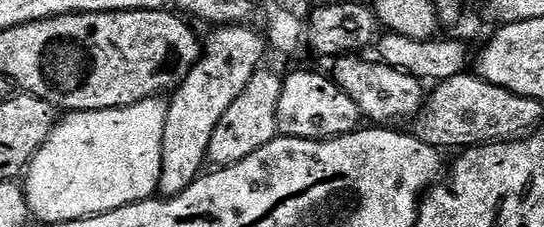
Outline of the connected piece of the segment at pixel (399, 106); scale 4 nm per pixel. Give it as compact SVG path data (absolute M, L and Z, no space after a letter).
M343 55L333 58L332 76L356 103L363 118L370 123L398 123L401 117L414 119L421 114L422 106L425 105L428 96L423 82L413 77L410 73L405 73L403 69L397 69L391 65L386 65L381 59L369 61L366 55Z

